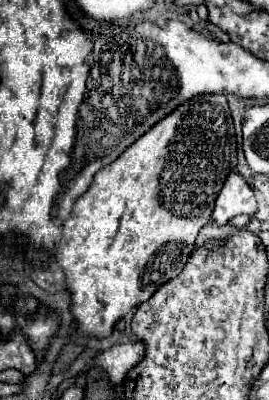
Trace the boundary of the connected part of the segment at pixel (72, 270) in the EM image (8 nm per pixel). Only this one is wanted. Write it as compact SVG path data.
M210 94L210 96L194 96L194 100L174 108L174 112L170 112L170 116L166 116L166 120L158 120L158 124L154 128L150 128L150 132L146 136L142 136L142 140L136 140L126 152L122 152L122 156L118 156L118 160L108 164L106 168L102 168L94 176L92 186L74 204L72 214L66 220L64 236L58 242L56 252L54 252L54 260L62 266L62 270L66 274L66 282L68 282L70 292L72 292L72 314L78 320L78 326L80 326L82 334L110 336L114 324L120 318L124 318L132 308L136 308L142 302L146 302L162 284L170 282L172 278L176 278L182 272L188 256L194 250L196 236L198 236L200 228L210 220L210 214L212 214L212 208L214 208L214 200L216 200L216 196L218 196L226 176L230 174L230 170L234 170L236 162L238 162L238 158L236 158L236 134L234 134L234 124L232 124L232 116L230 116L230 108L228 108L226 96L224 94Z

